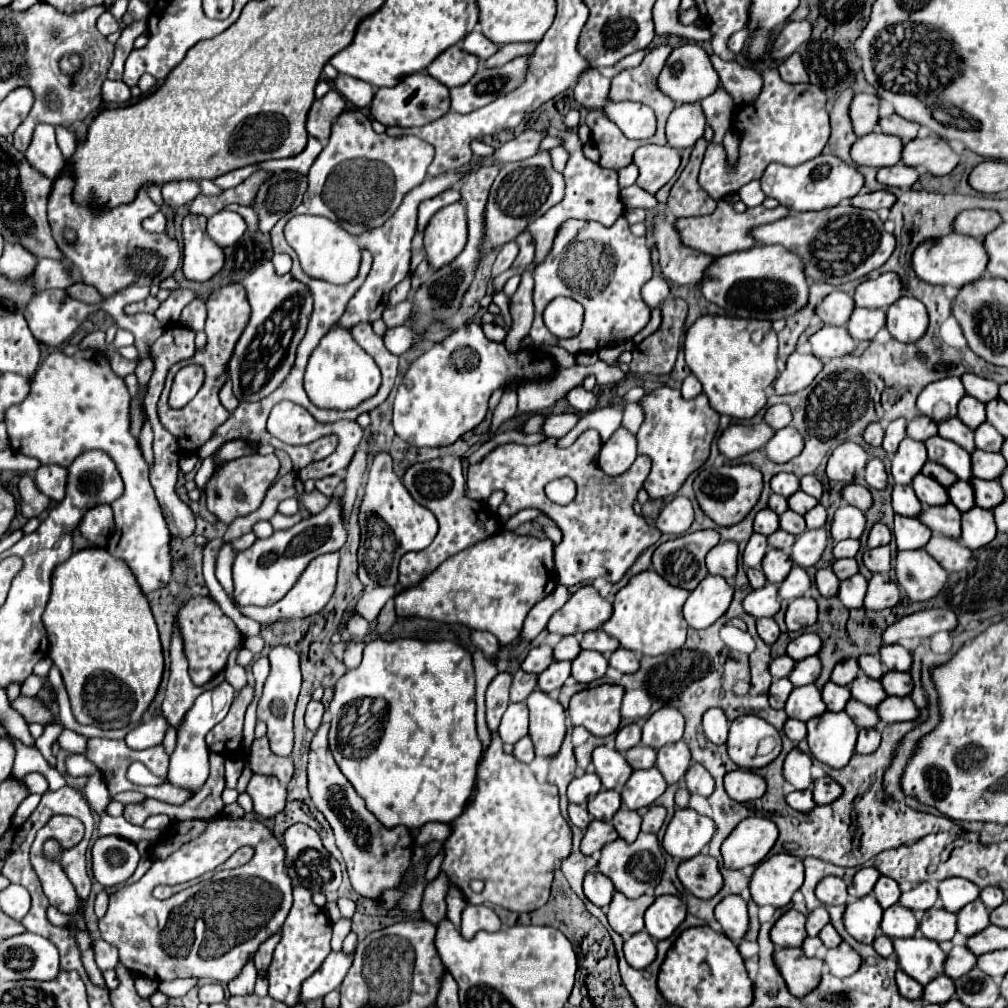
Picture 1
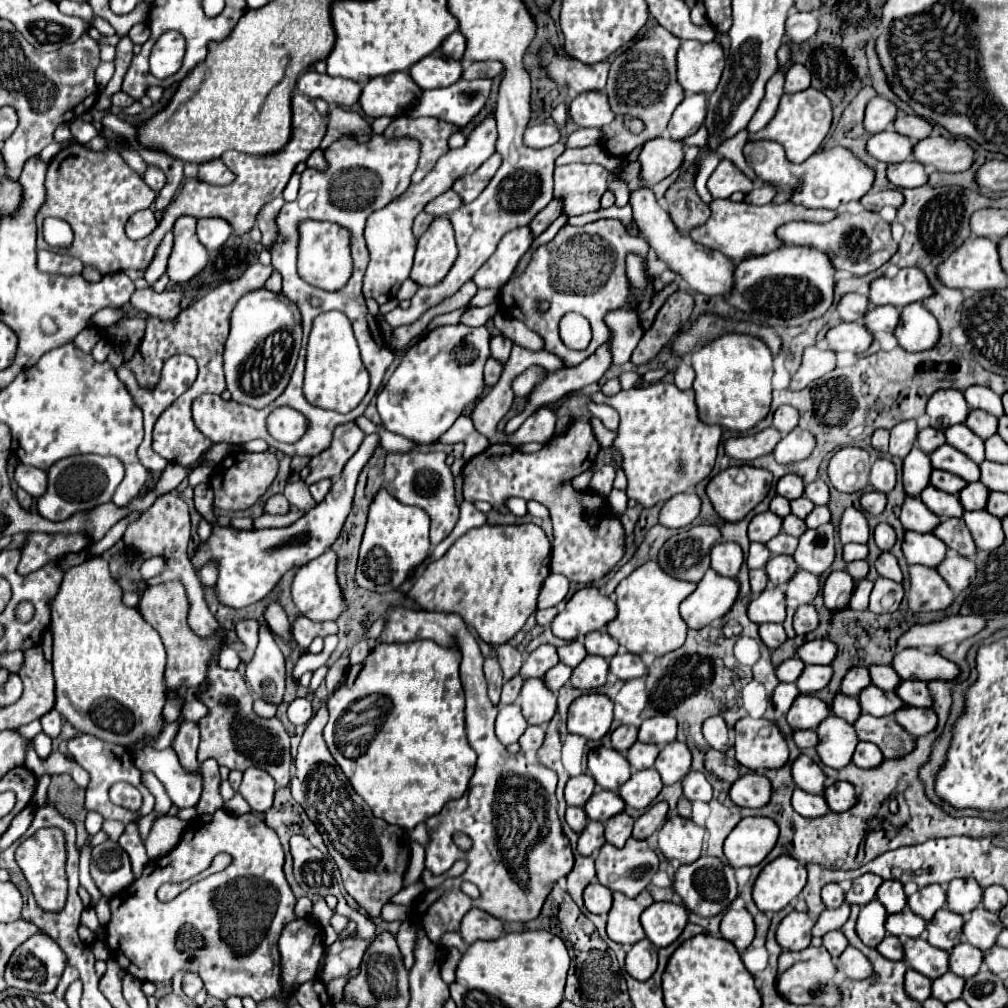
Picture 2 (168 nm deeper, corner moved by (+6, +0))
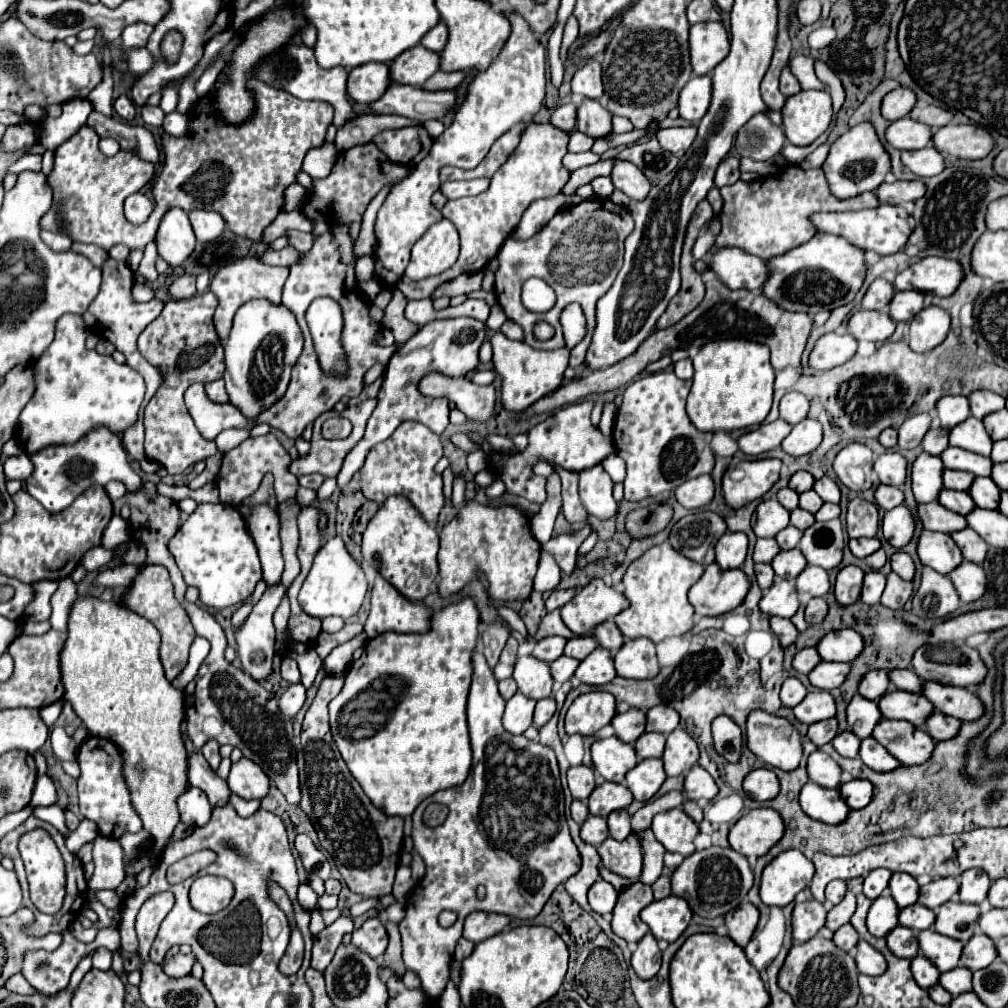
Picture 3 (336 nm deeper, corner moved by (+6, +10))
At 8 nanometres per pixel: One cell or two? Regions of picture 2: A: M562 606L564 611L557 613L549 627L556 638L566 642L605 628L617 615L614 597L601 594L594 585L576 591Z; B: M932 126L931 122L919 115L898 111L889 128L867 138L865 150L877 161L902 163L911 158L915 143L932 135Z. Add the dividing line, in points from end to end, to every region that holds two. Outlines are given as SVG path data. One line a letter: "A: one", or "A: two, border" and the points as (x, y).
A: one
B: two, border (890, 127), (905, 135), (913, 144)

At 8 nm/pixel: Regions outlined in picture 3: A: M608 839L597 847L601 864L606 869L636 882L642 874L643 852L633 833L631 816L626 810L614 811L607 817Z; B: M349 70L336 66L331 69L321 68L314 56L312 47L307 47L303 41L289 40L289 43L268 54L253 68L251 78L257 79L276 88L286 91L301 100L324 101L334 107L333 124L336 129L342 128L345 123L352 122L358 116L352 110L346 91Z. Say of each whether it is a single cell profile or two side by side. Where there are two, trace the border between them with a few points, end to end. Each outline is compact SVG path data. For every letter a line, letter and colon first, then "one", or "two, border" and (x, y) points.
A: two, border (632, 831), (622, 840), (609, 836)
B: one

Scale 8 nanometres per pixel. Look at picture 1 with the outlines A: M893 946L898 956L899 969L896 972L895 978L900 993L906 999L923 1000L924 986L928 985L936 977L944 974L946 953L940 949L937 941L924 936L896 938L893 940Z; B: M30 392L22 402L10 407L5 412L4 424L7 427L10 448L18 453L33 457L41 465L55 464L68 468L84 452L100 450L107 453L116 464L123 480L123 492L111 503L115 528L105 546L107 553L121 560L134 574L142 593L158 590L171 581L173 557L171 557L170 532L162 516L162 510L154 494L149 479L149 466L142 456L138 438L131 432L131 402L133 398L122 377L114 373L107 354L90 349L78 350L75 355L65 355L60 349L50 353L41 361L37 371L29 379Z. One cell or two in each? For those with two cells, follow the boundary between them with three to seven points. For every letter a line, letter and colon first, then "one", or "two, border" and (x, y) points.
A: two, border (899, 968), (901, 967), (923, 986)
B: one

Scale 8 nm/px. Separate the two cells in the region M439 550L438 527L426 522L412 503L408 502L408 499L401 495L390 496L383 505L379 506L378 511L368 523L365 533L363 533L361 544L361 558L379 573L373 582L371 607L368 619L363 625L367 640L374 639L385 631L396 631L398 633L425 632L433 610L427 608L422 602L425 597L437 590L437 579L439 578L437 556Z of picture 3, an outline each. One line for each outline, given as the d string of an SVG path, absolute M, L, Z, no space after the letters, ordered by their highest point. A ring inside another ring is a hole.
M401 495L390 496L383 505L379 506L372 520L368 523L363 533L361 544L361 558L370 567L374 567L382 578L386 579L403 597L409 601L422 603L425 597L437 590L437 579L439 578L439 560L437 558L440 550L439 529L430 525L416 511L412 503Z
M376 575L371 590L371 607L363 625L367 640L385 631L398 633L425 632L433 610L422 603L403 597L382 575Z

